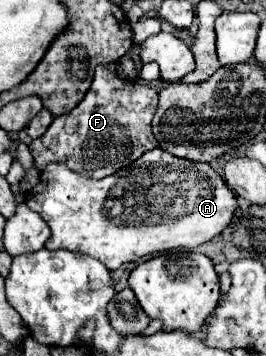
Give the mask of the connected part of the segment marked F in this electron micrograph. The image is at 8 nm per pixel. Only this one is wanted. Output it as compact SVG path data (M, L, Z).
M117 64L99 66L91 86L93 88L69 114L57 116L47 132L29 146L37 170L45 170L51 162L63 162L73 172L91 178L105 178L157 146L151 132L151 120L159 100L155 88L137 80L121 80L117 76Z

